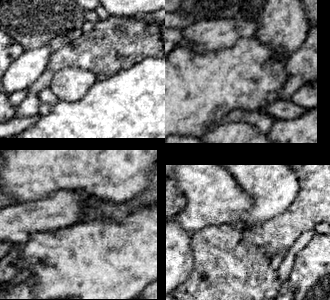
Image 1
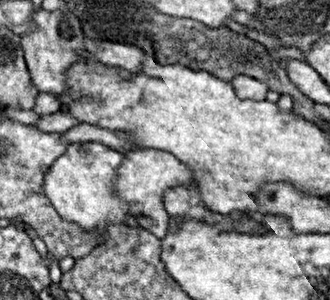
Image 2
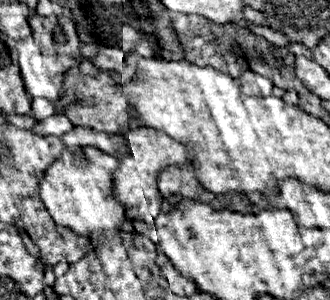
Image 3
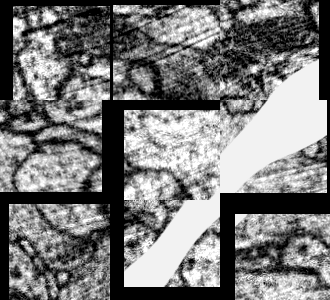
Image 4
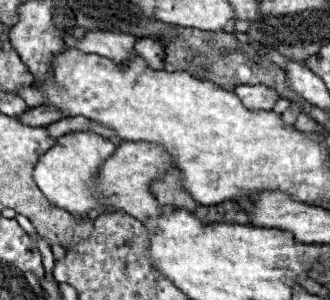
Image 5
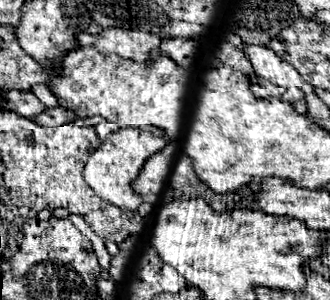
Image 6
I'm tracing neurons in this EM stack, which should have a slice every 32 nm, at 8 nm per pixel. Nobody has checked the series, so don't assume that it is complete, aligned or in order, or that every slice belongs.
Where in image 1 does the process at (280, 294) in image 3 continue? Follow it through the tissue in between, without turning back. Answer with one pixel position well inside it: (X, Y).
(106, 265)

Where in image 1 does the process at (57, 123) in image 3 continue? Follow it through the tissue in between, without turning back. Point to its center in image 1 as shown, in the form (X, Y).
(283, 109)

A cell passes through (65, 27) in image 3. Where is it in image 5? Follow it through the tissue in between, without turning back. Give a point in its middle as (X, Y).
(43, 23)

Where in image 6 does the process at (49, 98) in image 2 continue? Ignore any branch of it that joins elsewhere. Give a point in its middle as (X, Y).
(43, 93)

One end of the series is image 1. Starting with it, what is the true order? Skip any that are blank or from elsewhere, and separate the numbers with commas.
1, 6, 5, 4, 2, 3

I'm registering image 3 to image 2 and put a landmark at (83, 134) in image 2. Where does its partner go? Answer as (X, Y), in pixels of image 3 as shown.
(77, 139)

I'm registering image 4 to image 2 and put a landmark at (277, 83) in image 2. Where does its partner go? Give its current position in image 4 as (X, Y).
(254, 98)

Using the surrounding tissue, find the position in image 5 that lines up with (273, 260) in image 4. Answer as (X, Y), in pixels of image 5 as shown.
(249, 215)

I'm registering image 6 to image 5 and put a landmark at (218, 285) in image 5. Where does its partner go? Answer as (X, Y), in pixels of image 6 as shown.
(223, 270)

